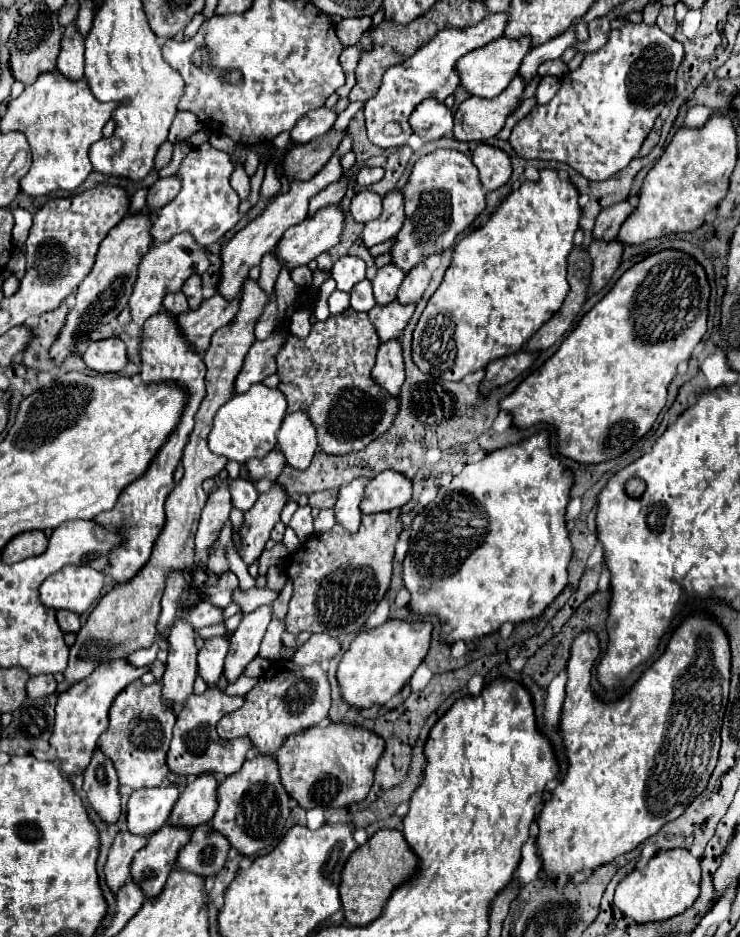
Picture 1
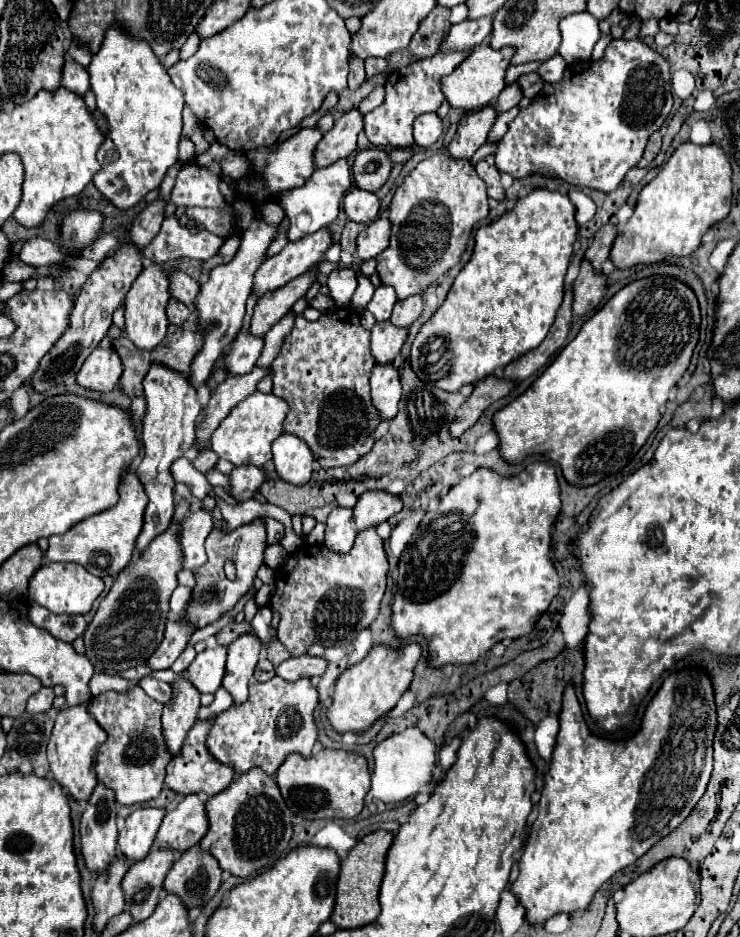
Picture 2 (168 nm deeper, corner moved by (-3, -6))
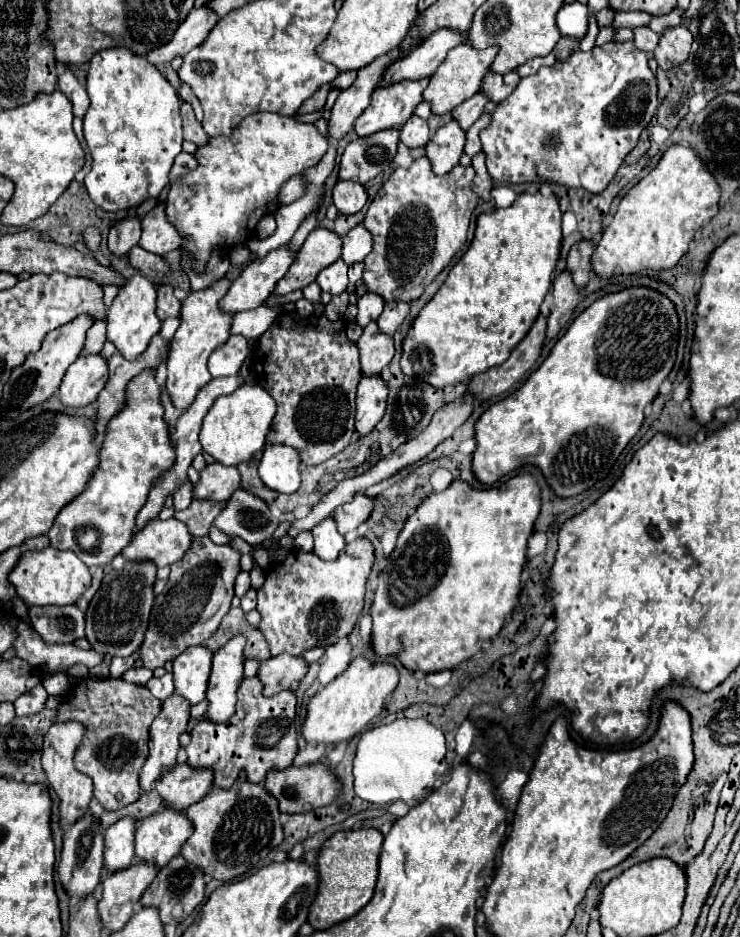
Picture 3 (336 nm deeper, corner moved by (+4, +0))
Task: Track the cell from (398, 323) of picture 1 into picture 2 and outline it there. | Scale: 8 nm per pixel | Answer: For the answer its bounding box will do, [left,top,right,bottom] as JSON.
[370,321,408,363]

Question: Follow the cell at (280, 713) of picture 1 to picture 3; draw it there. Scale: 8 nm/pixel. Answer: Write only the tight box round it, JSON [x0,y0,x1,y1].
[185,677,297,789]

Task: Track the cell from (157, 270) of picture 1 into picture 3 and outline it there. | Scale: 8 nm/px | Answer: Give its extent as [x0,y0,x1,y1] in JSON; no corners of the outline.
[107,275,161,361]

